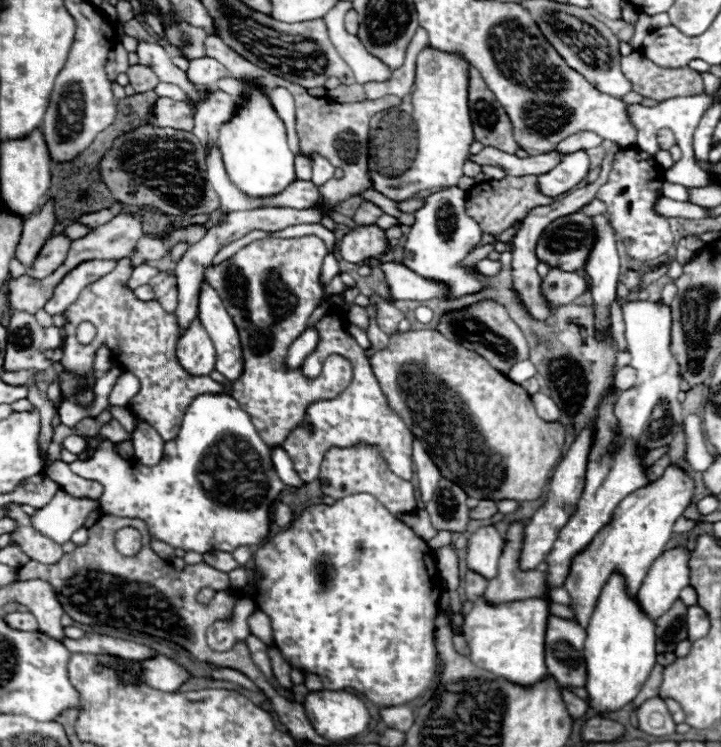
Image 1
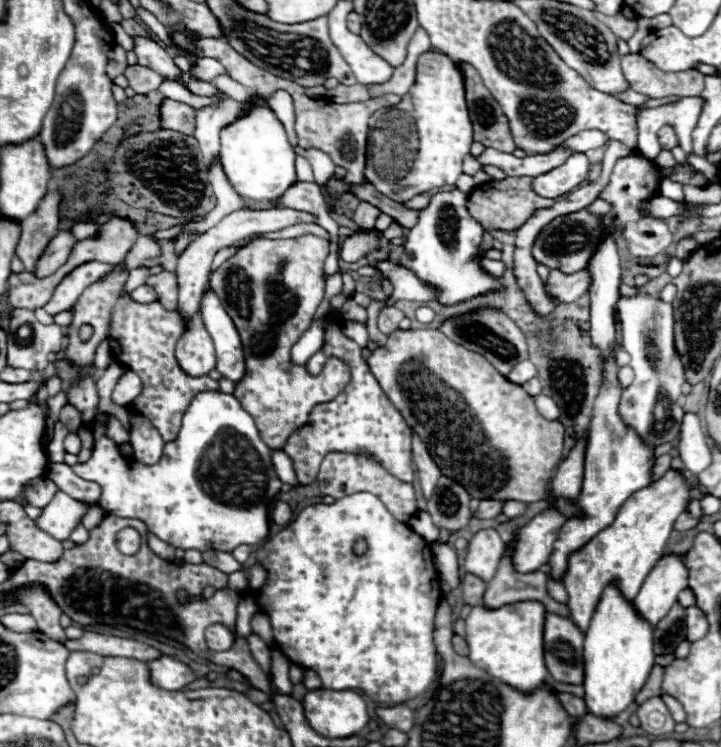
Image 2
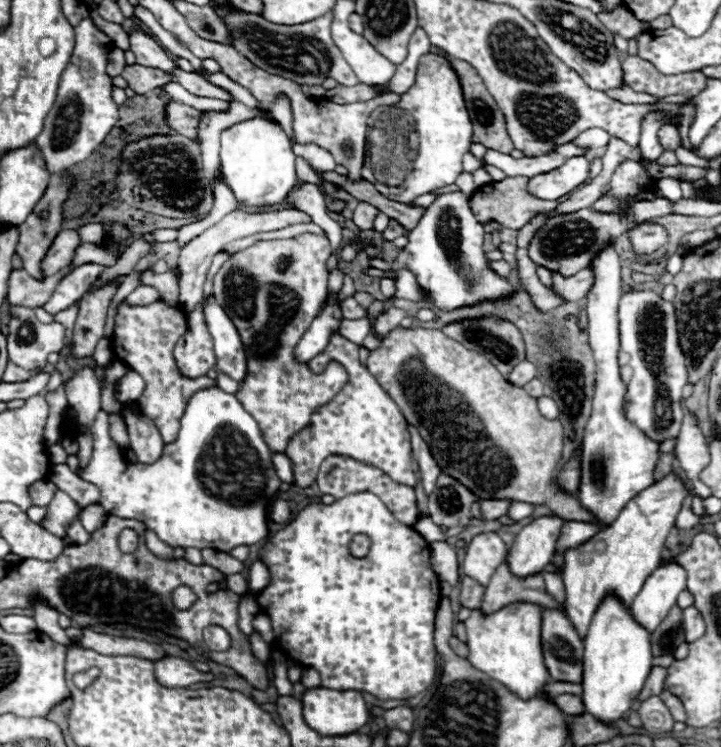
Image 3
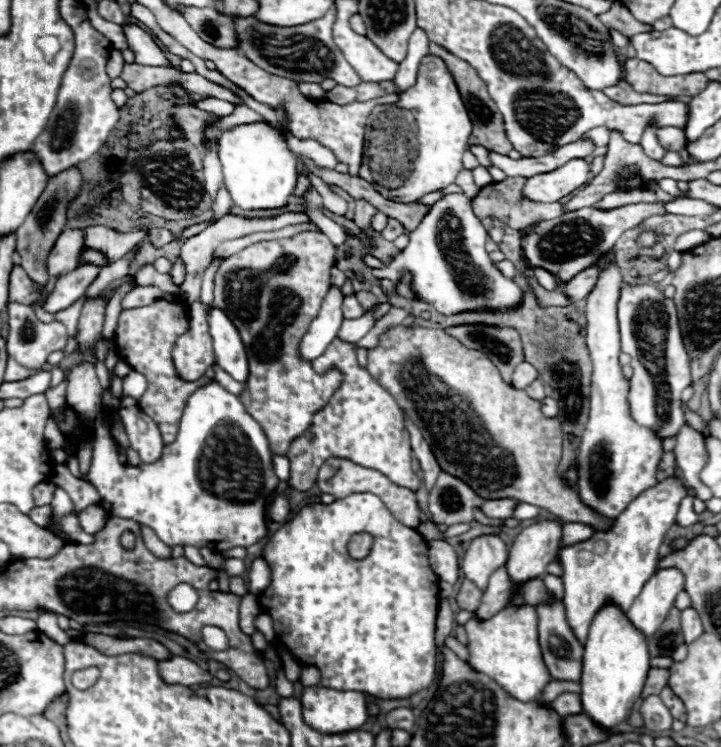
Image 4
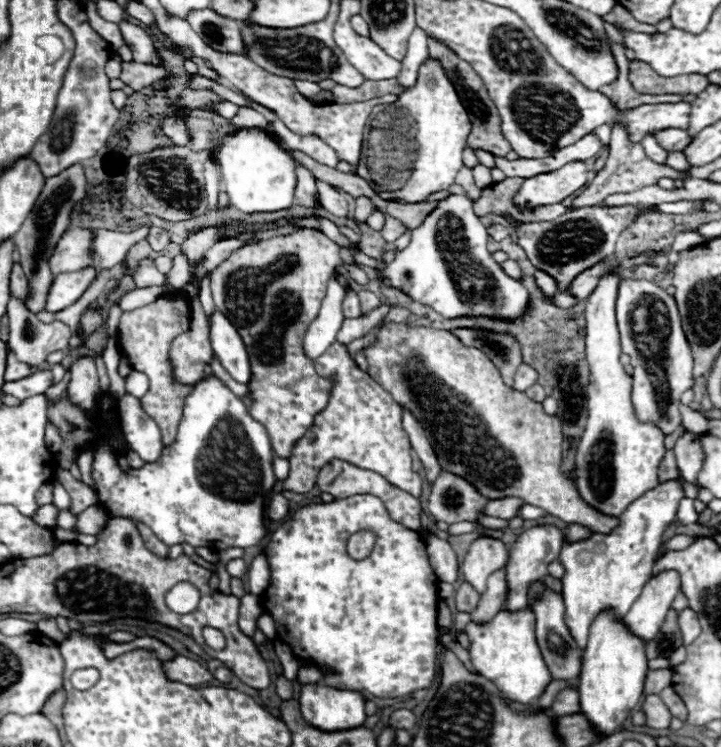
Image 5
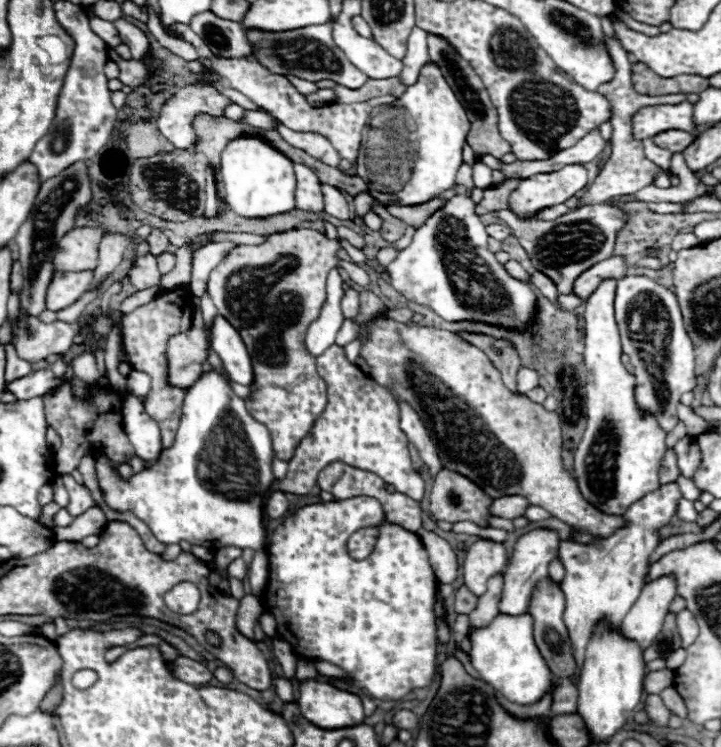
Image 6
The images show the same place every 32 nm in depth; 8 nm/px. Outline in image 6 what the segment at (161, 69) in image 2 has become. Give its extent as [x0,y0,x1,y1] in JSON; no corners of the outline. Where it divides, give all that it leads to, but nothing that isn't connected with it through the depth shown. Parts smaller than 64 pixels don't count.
[114,18,148,60]

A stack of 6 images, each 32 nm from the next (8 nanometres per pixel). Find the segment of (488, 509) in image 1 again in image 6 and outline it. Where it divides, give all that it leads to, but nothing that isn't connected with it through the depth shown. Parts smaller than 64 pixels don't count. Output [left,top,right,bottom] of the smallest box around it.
[490,496,530,520]

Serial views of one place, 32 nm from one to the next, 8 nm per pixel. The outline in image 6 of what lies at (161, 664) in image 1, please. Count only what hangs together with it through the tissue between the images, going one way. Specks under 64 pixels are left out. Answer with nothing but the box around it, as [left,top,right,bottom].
[170,656,214,684]

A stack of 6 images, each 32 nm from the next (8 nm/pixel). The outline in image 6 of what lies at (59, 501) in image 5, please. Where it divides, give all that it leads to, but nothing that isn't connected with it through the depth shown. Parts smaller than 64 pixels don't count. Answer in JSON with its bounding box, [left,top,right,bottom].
[52,478,68,508]

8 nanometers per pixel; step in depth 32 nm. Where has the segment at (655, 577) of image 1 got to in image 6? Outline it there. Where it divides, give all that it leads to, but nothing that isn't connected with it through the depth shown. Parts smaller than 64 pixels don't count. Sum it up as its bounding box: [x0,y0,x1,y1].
[620,576,676,652]

